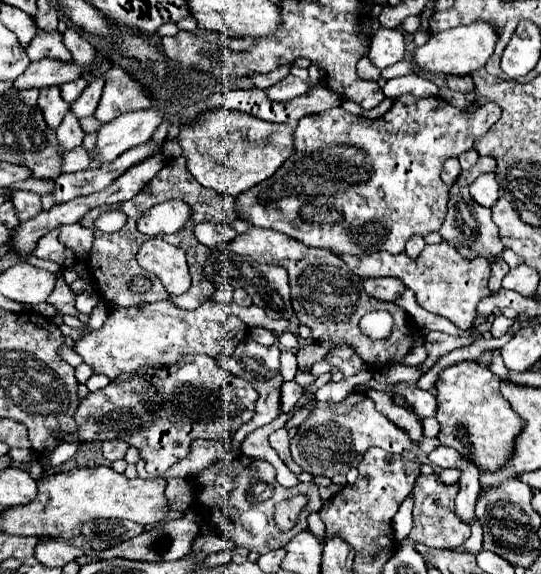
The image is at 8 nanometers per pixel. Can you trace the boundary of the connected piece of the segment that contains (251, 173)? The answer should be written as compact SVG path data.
M220 108L204 114L196 126L180 128L180 146L182 156L186 156L188 170L204 188L238 196L240 192L270 178L282 162L292 156L292 134L294 128L290 124L276 124L274 132L272 122L232 108Z

